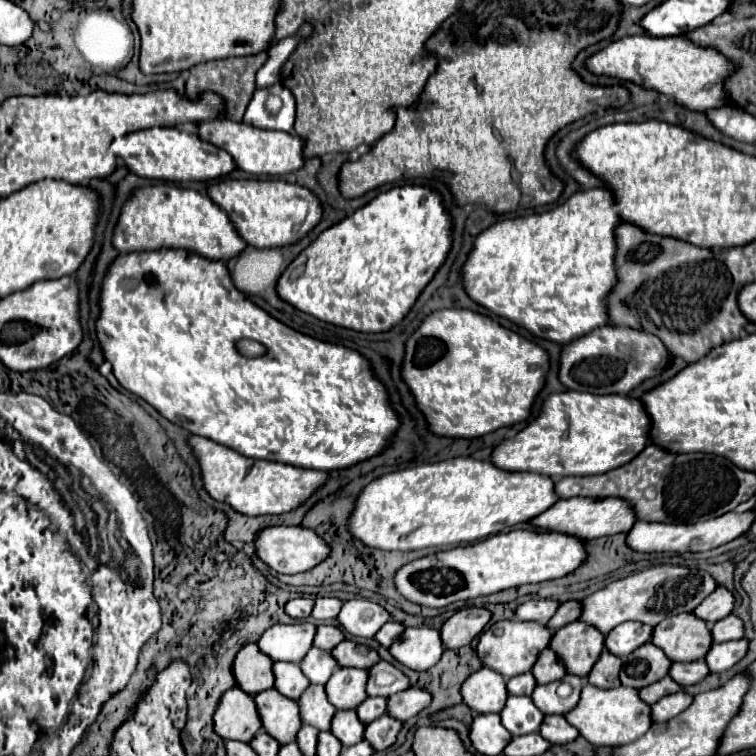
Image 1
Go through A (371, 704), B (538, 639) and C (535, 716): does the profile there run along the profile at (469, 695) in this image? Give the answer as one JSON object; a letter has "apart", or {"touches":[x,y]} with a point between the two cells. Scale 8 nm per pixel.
{"A":"apart","B":{"touches":[494,671]},"C":{"touches":[504,704]}}

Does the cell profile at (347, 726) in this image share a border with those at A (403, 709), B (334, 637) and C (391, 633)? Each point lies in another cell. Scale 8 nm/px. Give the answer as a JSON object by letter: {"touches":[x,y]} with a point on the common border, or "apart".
{"A":"apart","B":"apart","C":"apart"}

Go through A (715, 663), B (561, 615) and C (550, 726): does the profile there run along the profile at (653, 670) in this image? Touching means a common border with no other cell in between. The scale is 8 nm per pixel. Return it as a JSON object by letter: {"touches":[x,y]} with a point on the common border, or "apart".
{"A":"apart","B":"apart","C":"apart"}

